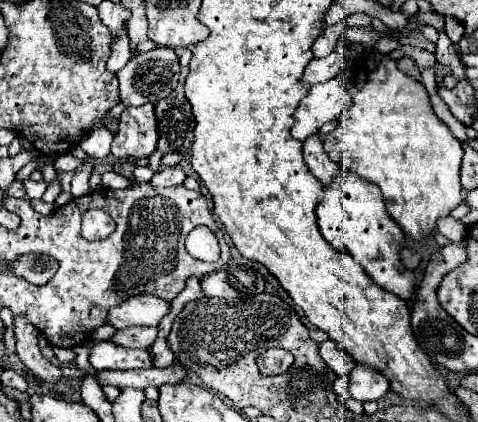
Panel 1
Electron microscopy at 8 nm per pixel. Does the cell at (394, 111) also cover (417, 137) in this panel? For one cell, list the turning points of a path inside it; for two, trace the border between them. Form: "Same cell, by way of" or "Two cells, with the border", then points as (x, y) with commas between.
Same cell, by way of (413, 123)

